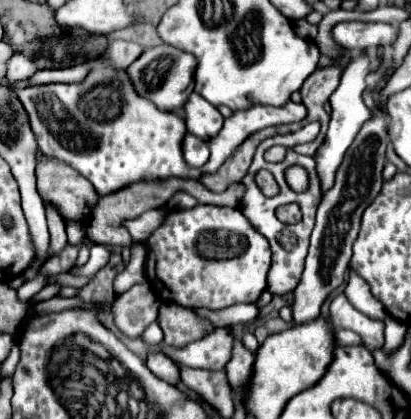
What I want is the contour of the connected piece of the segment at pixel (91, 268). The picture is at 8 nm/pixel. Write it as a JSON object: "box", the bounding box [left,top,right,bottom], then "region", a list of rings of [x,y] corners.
{"box":[71,244,111,276],"region":[[[95,244],[95,246],[90,248],[89,262],[83,268],[71,272],[71,274],[75,274],[75,276],[95,276],[101,268],[107,266],[109,258],[111,258],[111,250],[107,246]]]}

